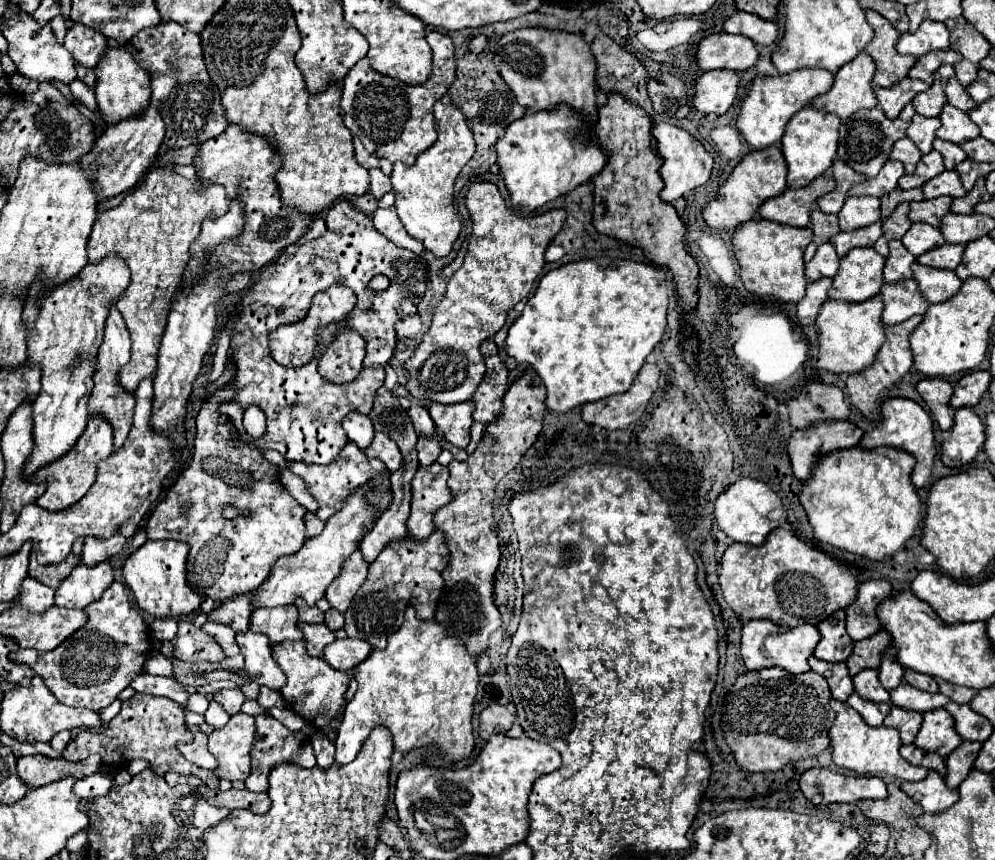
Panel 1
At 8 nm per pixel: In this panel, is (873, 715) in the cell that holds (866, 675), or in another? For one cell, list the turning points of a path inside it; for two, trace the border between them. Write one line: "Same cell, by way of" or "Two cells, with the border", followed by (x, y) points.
Two cells, with the border (854, 691), (857, 692), (857, 694), (861, 696), (861, 698), (864, 698), (865, 700), (871, 700), (871, 702), (890, 702)

